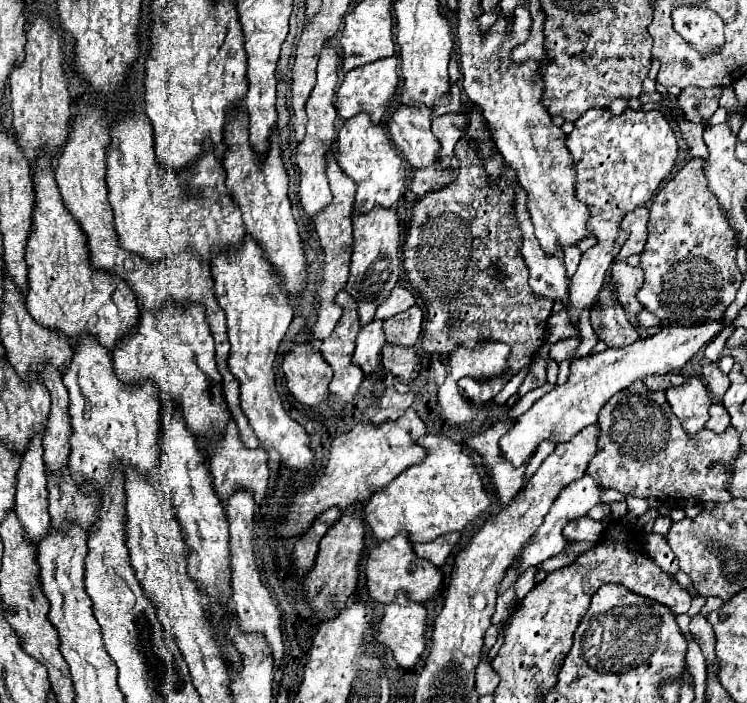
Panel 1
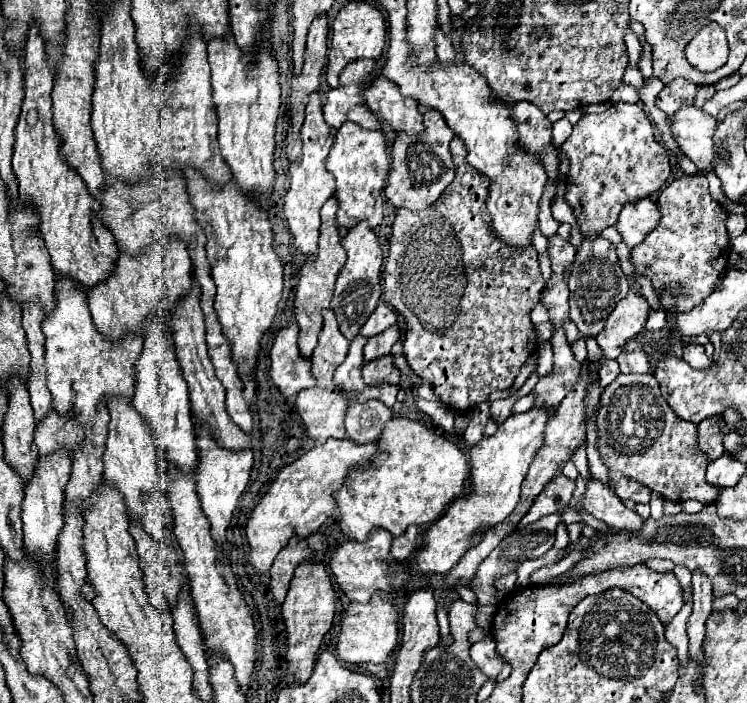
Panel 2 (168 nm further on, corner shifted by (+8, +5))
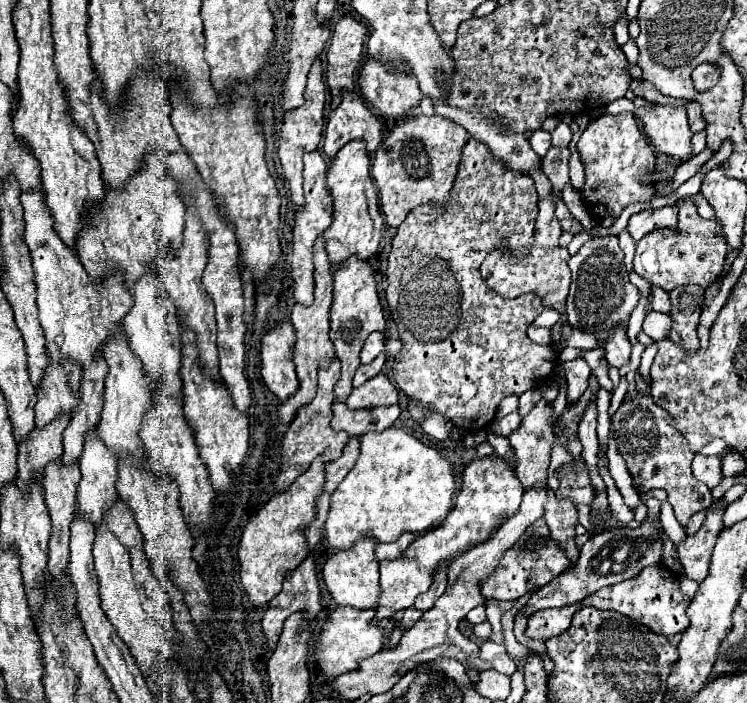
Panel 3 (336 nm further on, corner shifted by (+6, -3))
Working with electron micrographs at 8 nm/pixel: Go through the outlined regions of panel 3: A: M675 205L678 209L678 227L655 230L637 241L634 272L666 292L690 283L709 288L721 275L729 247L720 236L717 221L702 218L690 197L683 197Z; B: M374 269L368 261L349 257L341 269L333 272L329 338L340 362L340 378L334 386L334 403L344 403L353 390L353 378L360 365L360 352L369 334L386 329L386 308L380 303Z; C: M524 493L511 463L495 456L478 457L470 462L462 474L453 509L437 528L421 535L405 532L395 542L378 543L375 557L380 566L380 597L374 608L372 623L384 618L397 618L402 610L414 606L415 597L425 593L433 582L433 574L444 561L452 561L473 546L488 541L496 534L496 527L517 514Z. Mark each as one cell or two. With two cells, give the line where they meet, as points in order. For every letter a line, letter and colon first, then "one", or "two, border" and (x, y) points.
A: one
B: one
C: two, border (416, 535), (407, 548), (394, 558), (379, 561)

